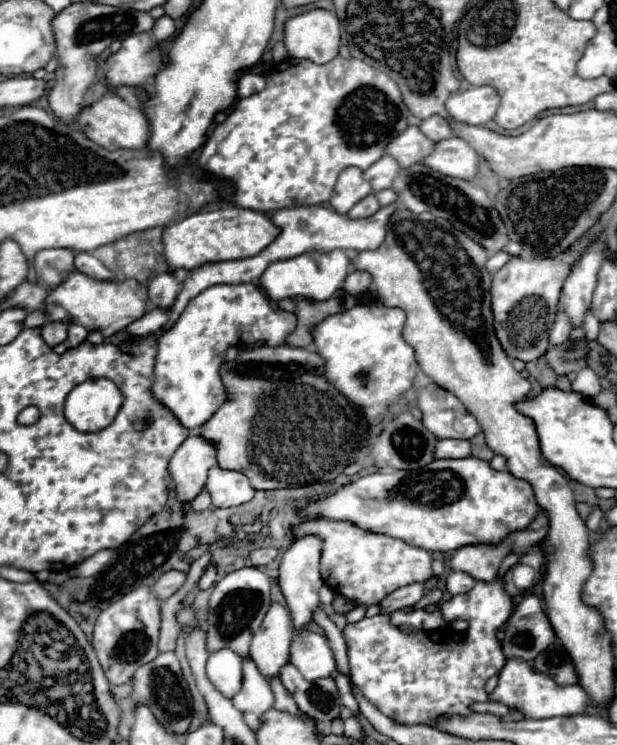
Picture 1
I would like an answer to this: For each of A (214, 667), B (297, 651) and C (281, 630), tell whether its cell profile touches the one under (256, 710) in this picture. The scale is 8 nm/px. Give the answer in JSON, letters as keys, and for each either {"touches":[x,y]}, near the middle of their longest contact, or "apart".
{"A":{"touches":[242,677]},"B":"apart","C":{"touches":[258,669]}}

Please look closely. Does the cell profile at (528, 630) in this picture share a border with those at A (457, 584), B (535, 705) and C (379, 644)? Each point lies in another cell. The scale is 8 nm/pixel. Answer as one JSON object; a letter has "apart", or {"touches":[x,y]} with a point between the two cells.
{"A":"apart","B":{"touches":[519,658]},"C":{"touches":[507,618]}}

